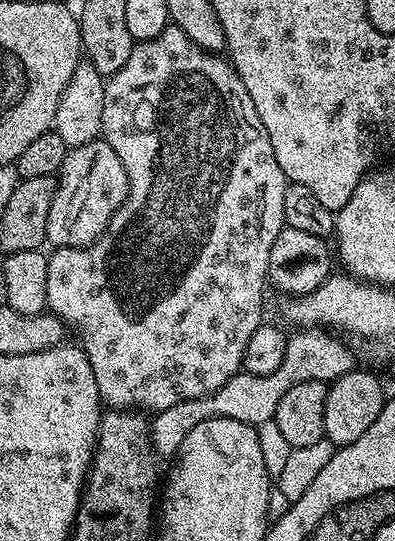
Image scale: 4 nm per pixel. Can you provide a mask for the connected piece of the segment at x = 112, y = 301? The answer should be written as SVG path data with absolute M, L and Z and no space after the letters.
M167 26L156 38L135 43L128 62L124 62L124 66L120 70L116 70L116 74L109 77L105 81L105 85L101 135L110 143L112 150L116 150L120 162L124 162L124 170L128 174L128 186L130 189L126 195L126 201L114 211L114 217L110 220L110 224L106 231L102 233L101 238L95 240L94 243L89 244L86 248L54 248L49 253L46 307L53 315L59 316L63 324L71 329L79 328L82 331L80 347L86 353L88 362L92 366L92 374L96 374L96 386L103 405L109 406L114 410L141 410L146 414L157 414L168 410L168 406L176 406L176 402L188 402L196 398L204 398L208 394L220 390L224 386L224 382L228 382L228 378L232 378L242 368L242 359L244 358L244 350L248 346L248 338L252 338L252 334L256 334L256 330L264 322L264 316L262 316L262 291L268 288L272 246L284 226L284 190L288 181L286 175L280 170L280 162L276 162L276 154L272 150L272 142L268 138L268 130L264 130L264 122L260 122L260 114L256 114L256 106L252 106L252 98L248 98L248 90L244 90L244 82L240 82L240 78L234 73L233 64L227 62L221 55L206 52L200 46L196 46L196 42L192 42L192 38L188 38L188 34L184 34L184 30Z

